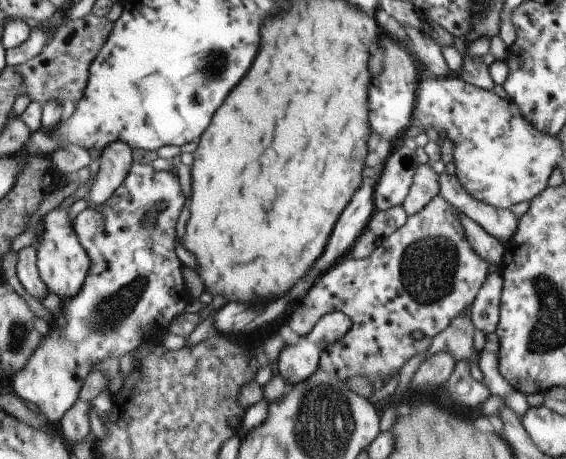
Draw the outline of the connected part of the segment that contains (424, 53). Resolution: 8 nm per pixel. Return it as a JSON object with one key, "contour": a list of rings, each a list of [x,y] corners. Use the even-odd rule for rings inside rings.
{"contour":[[[401,25],[410,38],[413,46],[414,58],[421,60],[422,68],[428,71],[434,78],[442,78],[453,75],[440,51],[440,46],[435,43],[430,37],[423,34],[421,30],[417,31],[412,28],[406,28]]]}

